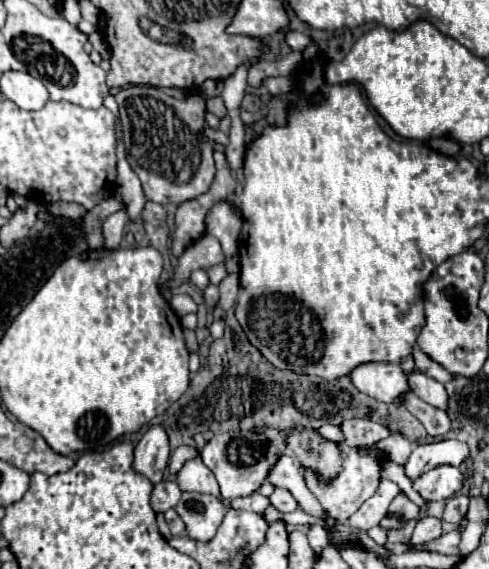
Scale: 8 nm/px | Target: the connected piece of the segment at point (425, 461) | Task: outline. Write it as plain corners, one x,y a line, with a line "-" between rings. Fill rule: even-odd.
445,439
437,443
425,443
413,449
409,461
405,463
405,473
413,481
439,465
459,467
467,457
469,457
469,445
463,441

